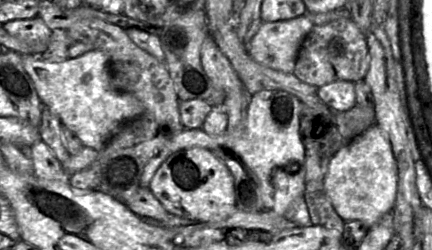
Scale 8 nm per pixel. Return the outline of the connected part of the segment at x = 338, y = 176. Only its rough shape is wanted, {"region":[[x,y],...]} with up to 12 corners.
{"region":[[372,125],[330,159],[335,212],[371,227],[396,202],[398,170]]}

